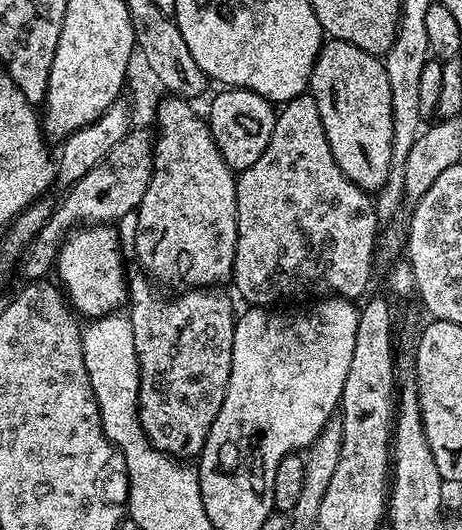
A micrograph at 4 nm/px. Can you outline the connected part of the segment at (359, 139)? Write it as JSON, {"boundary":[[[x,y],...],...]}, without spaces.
{"boundary":[[[325,41],[312,69],[311,94],[316,101],[314,109],[320,113],[320,129],[326,132],[338,168],[359,190],[383,190],[392,171],[394,140],[390,76],[386,76],[383,61],[349,42]]]}

